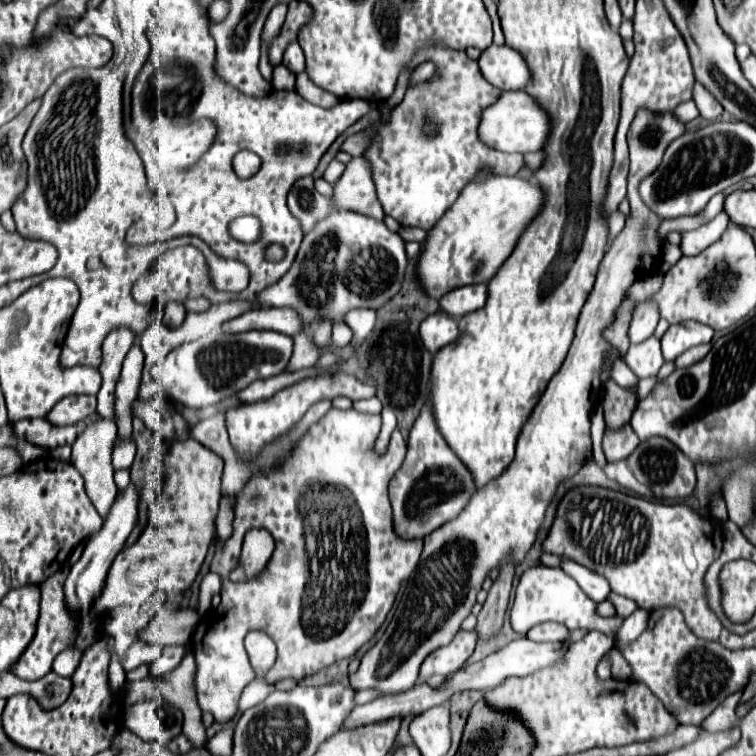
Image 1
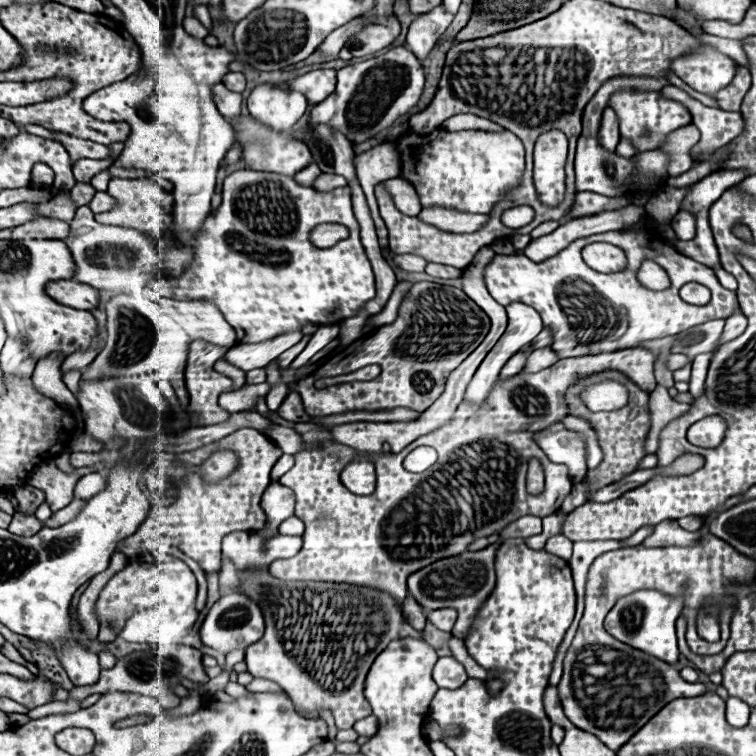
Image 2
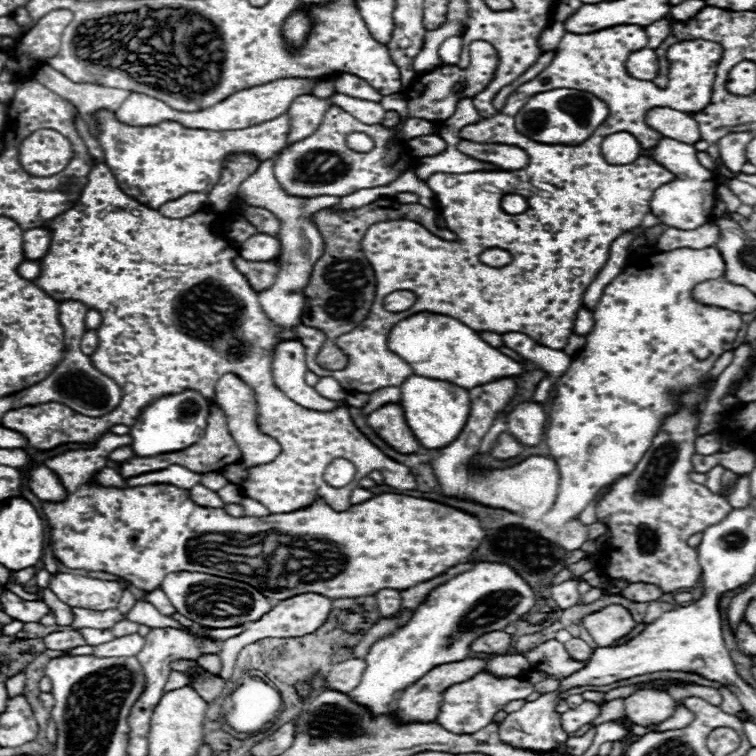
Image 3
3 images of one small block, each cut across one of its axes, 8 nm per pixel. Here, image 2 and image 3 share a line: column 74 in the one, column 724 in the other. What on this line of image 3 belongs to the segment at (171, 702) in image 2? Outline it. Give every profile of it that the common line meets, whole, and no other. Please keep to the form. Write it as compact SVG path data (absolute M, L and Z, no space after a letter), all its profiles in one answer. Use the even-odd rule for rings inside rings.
M718 688L720 694L722 694L722 710L728 712L728 714L738 714L742 710L742 706L738 704L738 698L728 690L728 688Z

